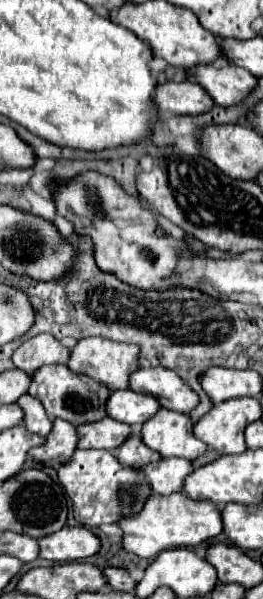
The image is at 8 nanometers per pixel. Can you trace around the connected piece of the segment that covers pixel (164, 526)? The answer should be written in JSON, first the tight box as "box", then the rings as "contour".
{"box":[120,493,222,557],"contour":[[[172,493],[168,497],[152,495],[148,505],[136,517],[120,521],[124,531],[124,549],[138,557],[156,557],[160,551],[178,547],[196,547],[222,533],[222,511],[212,501],[192,501],[184,493]]]}

